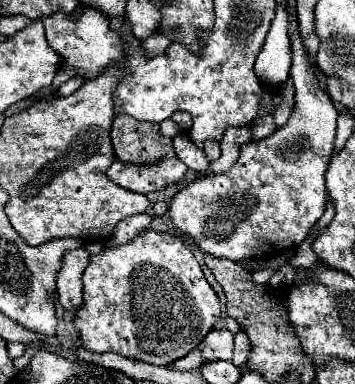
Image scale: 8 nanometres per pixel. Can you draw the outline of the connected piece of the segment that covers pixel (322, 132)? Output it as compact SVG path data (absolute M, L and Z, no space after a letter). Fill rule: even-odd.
M289 17L289 29L293 33L293 65L291 65L291 79L297 89L295 93L295 107L289 121L279 127L273 135L261 141L249 141L241 147L241 155L237 163L225 173L213 173L197 177L189 187L181 189L171 207L169 215L171 221L183 231L195 237L199 249L215 255L225 257L231 261L241 261L243 257L249 259L265 259L265 257L279 257L281 253L293 249L293 245L301 245L309 235L311 227L319 221L325 213L327 205L327 191L325 191L325 171L329 165L329 157L333 153L333 141L337 131L337 111L329 101L329 95L319 89L319 83L313 75L313 69L307 61L307 53L301 45L297 33L297 21Z

